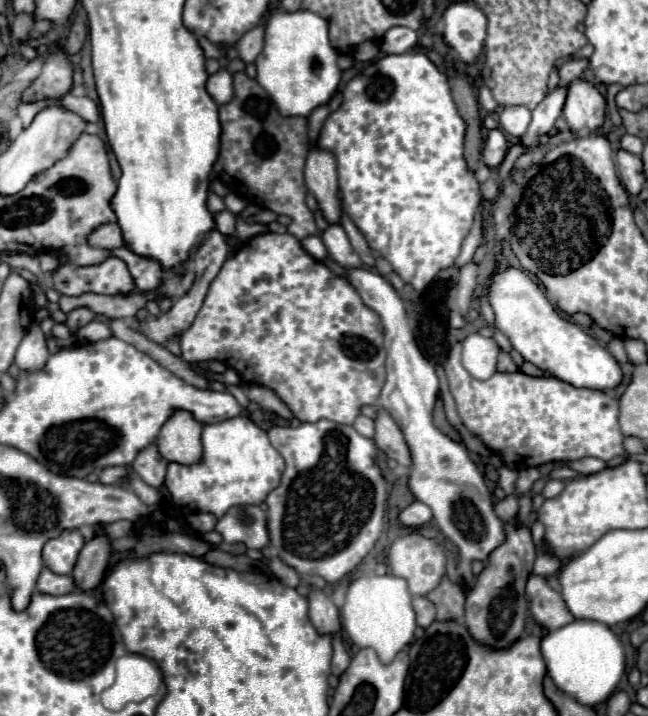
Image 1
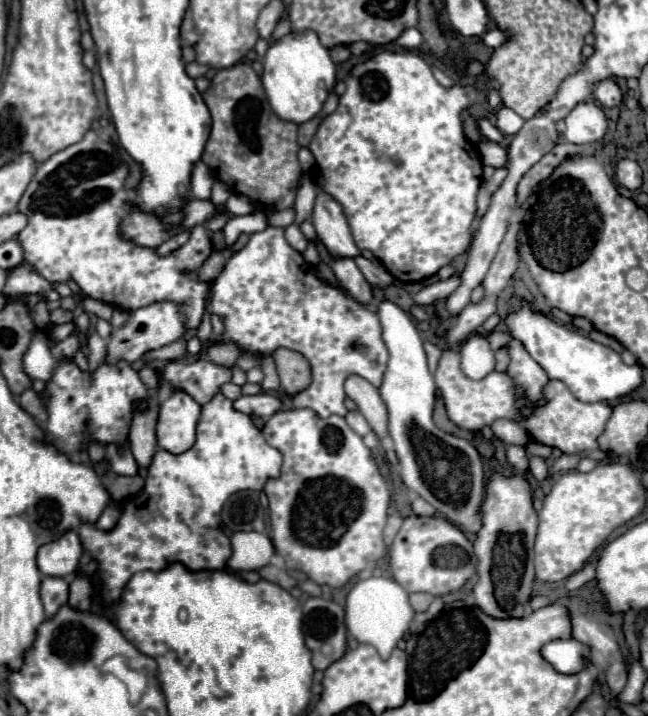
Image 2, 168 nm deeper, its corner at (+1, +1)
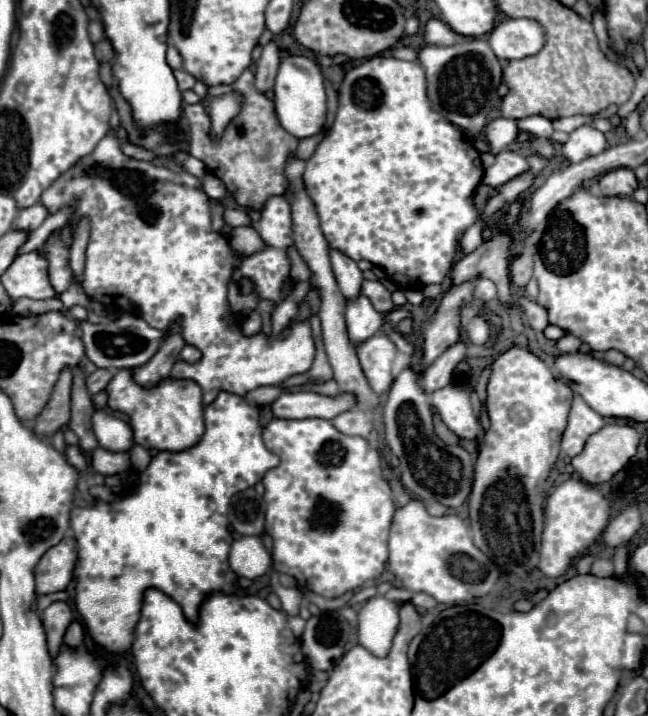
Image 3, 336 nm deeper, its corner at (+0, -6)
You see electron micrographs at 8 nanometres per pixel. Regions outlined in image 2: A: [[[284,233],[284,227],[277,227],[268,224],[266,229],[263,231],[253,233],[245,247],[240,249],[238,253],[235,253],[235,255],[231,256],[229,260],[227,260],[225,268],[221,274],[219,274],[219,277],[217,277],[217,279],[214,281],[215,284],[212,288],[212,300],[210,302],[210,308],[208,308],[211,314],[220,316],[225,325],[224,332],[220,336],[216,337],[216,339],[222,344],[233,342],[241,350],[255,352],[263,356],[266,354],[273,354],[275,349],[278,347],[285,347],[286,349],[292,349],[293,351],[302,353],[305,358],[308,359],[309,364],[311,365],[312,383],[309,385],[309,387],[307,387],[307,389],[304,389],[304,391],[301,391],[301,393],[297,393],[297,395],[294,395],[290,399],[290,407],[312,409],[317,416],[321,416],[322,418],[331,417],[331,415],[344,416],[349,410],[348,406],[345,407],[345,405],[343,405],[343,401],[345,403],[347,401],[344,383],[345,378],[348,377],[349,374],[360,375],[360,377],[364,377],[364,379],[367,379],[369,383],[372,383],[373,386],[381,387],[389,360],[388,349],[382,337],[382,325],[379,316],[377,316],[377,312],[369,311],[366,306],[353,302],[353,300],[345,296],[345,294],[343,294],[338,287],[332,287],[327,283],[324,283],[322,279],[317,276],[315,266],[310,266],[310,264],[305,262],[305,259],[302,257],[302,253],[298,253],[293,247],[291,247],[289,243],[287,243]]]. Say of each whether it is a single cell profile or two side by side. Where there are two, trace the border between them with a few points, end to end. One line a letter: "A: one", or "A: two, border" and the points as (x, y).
A: one

